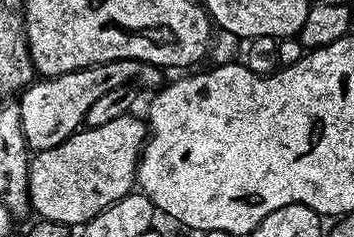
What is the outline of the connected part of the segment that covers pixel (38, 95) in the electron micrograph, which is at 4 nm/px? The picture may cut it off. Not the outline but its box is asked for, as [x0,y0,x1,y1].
[19,60,163,152]

